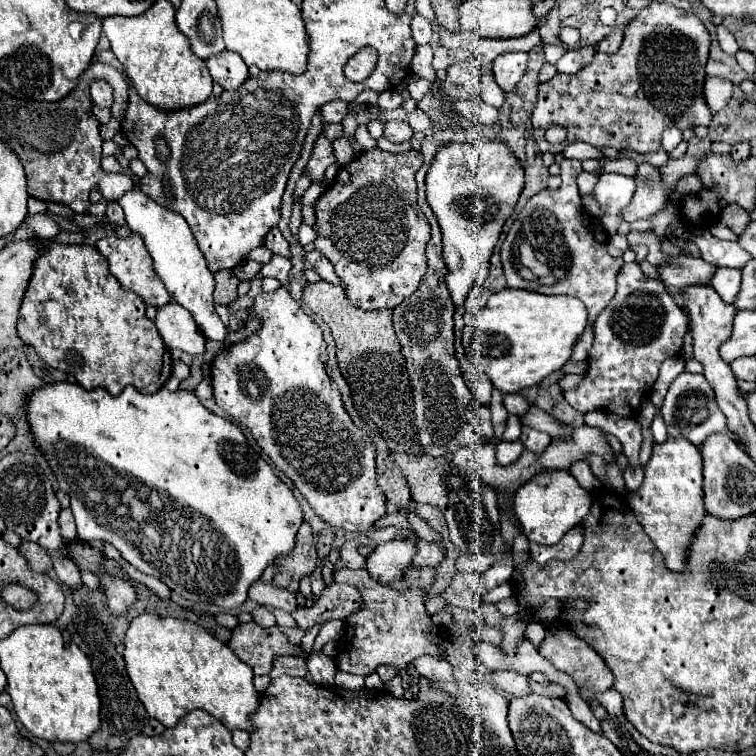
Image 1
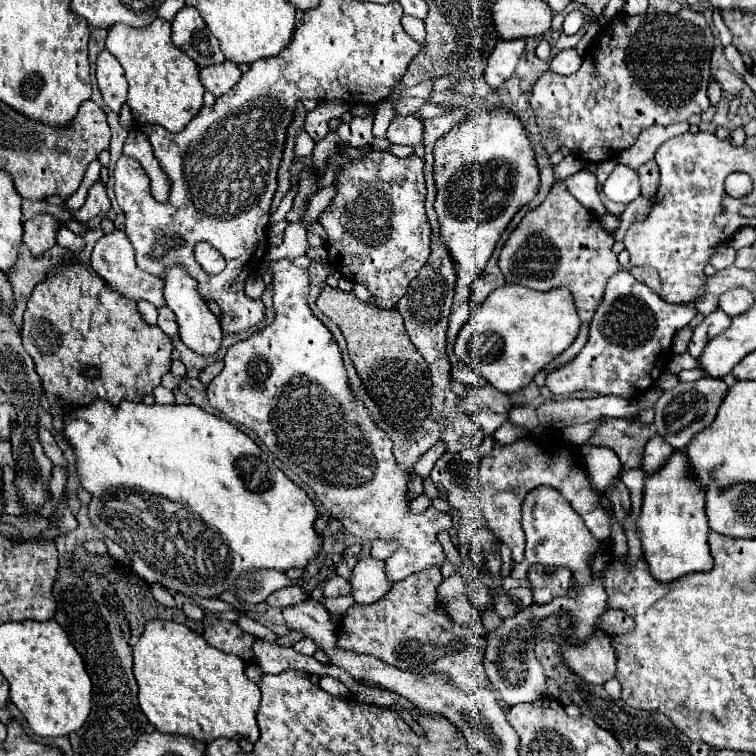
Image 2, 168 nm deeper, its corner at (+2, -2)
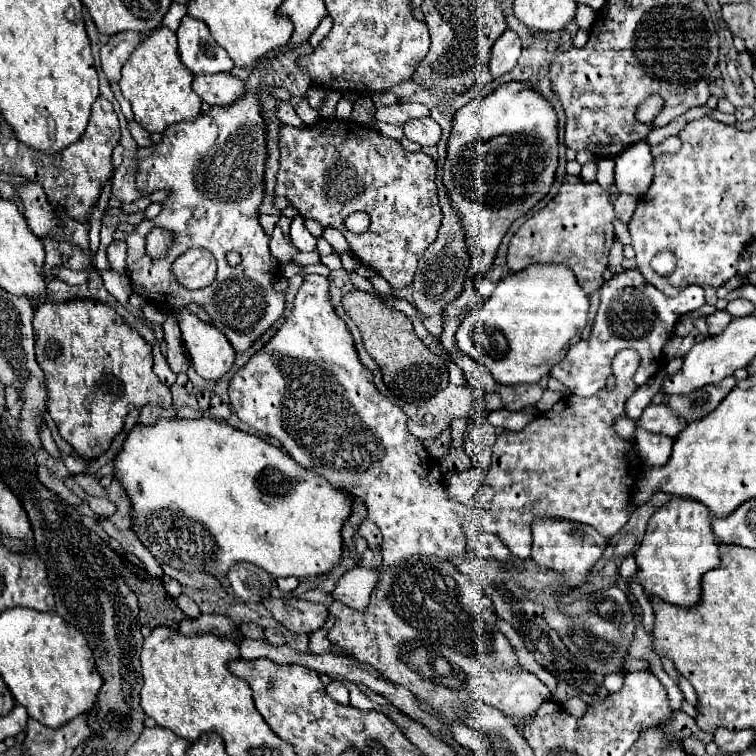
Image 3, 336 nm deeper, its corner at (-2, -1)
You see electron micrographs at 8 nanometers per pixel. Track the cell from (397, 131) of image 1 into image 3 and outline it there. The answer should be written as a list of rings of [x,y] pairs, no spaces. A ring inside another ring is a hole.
[[[415,118],[403,124],[405,136],[421,146],[435,146],[441,140],[441,128],[433,118]]]

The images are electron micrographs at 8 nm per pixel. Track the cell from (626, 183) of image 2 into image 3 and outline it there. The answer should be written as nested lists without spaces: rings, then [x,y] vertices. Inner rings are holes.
[[[647,140],[631,144],[615,160],[615,186],[633,196],[643,196],[653,180],[653,156]]]

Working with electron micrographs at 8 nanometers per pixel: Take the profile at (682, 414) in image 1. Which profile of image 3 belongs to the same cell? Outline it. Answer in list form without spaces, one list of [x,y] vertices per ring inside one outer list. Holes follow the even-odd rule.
[[[731,376],[721,380],[721,384],[709,384],[705,388],[699,388],[691,396],[671,396],[667,404],[671,406],[673,412],[683,416],[687,424],[691,424],[713,412],[719,406],[719,402],[735,388],[735,384],[737,380]]]

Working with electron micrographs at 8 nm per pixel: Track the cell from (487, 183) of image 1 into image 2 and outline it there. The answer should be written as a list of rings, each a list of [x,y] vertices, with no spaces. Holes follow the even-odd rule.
[[[505,109],[469,115],[461,125],[453,127],[435,143],[433,155],[433,177],[437,187],[435,211],[441,225],[441,241],[447,247],[457,273],[455,299],[447,331],[447,355],[451,361],[453,379],[475,389],[481,387],[485,379],[455,357],[455,337],[471,315],[471,283],[487,267],[491,253],[513,215],[535,197],[539,187],[539,171],[525,129]]]

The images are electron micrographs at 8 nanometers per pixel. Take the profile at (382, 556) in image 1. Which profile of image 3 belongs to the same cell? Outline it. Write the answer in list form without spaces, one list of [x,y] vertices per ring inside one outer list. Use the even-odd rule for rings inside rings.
[[[355,566],[355,568],[347,570],[337,580],[331,596],[333,596],[333,600],[339,600],[341,604],[345,604],[353,610],[361,610],[361,608],[367,608],[369,596],[371,596],[371,590],[375,584],[377,584],[377,572],[375,570]]]

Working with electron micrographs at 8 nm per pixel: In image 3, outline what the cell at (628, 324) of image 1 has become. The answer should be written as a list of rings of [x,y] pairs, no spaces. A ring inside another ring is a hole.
[[[627,270],[613,276],[601,286],[601,306],[597,310],[591,334],[587,340],[581,340],[571,346],[565,360],[553,366],[551,376],[563,382],[577,396],[591,396],[605,388],[605,382],[611,374],[611,360],[623,348],[635,348],[641,354],[641,366],[635,374],[635,382],[645,384],[661,368],[663,344],[671,336],[675,322],[699,306],[705,304],[703,288],[687,286],[679,296],[671,298],[659,292],[655,286],[647,284],[639,270]]]

